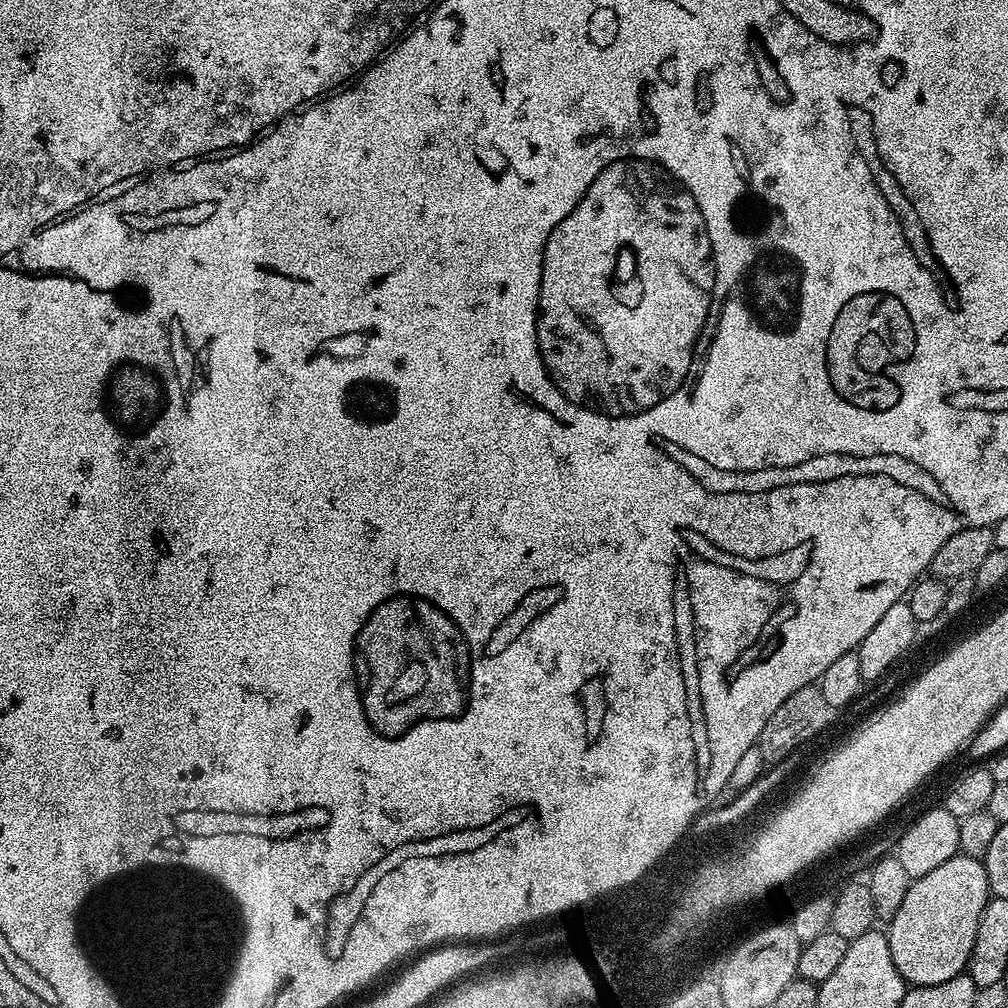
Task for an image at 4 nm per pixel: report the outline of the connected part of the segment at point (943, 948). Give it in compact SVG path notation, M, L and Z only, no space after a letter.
M957 854L942 862L942 866L930 870L930 874L915 877L906 892L902 906L899 906L898 912L886 928L890 954L894 958L894 966L898 966L901 978L909 985L919 986L946 982L961 975L967 969L968 959L974 950L974 938L978 934L978 922L989 899L984 861L975 856Z

